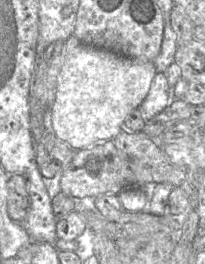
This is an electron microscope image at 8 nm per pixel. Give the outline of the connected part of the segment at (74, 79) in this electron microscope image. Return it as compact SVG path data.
M75 35L65 40L52 108L56 136L74 150L113 141L128 114L146 98L156 74L153 62L131 59L117 52L83 44Z

